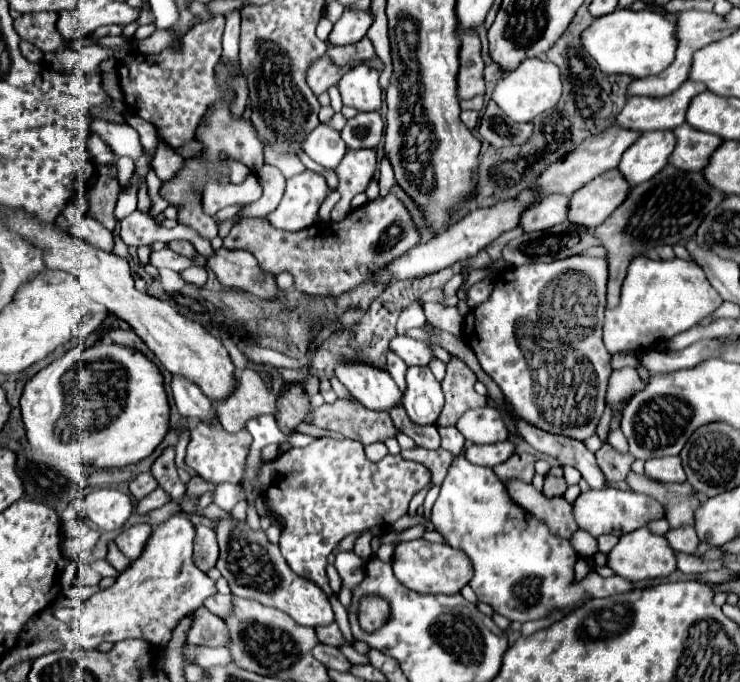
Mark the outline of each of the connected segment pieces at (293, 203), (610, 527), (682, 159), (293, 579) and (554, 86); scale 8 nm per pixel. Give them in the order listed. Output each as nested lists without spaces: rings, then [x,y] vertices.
[[[307,170],[287,180],[287,192],[279,206],[265,220],[281,230],[303,230],[313,224],[321,202],[327,198],[329,186],[323,176]]]
[[[603,488],[603,490],[589,490],[583,492],[577,502],[573,504],[575,510],[575,520],[581,530],[589,532],[591,536],[599,538],[601,534],[613,534],[613,536],[623,536],[633,530],[639,530],[647,526],[653,520],[663,518],[663,506],[655,502],[655,498],[647,498],[645,494],[637,492],[625,492],[617,488]]]
[[[681,124],[673,130],[677,136],[677,146],[669,158],[669,164],[679,166],[679,170],[701,172],[707,164],[711,154],[719,148],[723,138],[707,132],[699,132],[689,124]]]
[[[229,514],[229,518],[217,522],[215,534],[219,542],[219,560],[215,568],[229,582],[233,594],[279,608],[301,626],[327,626],[335,620],[331,604],[327,602],[327,594],[319,590],[319,586],[315,586],[311,580],[291,572],[279,552],[279,546],[271,544],[263,530],[251,530],[245,520],[239,522]]]
[[[539,58],[523,60],[515,70],[507,72],[493,88],[493,100],[509,118],[515,118],[515,122],[531,122],[545,110],[551,110],[559,102],[559,98],[561,98],[559,66]]]

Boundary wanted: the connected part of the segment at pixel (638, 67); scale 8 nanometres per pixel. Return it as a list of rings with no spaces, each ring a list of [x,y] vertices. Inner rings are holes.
[[[619,8],[613,14],[593,20],[583,32],[583,46],[605,74],[631,74],[635,78],[659,74],[675,60],[675,50],[679,46],[677,18],[677,14],[659,14],[649,8],[637,12]]]

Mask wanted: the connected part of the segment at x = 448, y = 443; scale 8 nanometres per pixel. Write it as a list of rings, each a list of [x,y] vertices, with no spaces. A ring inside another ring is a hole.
[[[437,426],[437,430],[439,430],[439,436],[441,436],[441,448],[449,450],[455,456],[463,452],[465,438],[455,426]]]

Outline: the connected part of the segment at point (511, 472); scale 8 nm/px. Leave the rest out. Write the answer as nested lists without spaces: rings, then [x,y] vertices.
[[[519,452],[519,454],[513,454],[507,462],[497,464],[493,470],[495,470],[495,474],[499,476],[501,482],[507,482],[511,478],[531,482],[531,478],[535,474],[535,462],[537,462],[537,458],[533,454]]]

